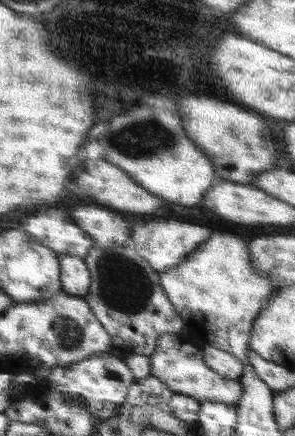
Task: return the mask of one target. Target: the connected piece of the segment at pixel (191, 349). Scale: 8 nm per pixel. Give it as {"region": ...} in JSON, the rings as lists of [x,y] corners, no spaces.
{"region":[[[162,334],[157,341],[155,352],[151,355],[151,376],[164,382],[170,390],[188,395],[202,403],[205,401],[234,406],[244,394],[243,385],[238,381],[223,378],[211,370],[203,360],[202,347],[189,343],[181,336]]]}

